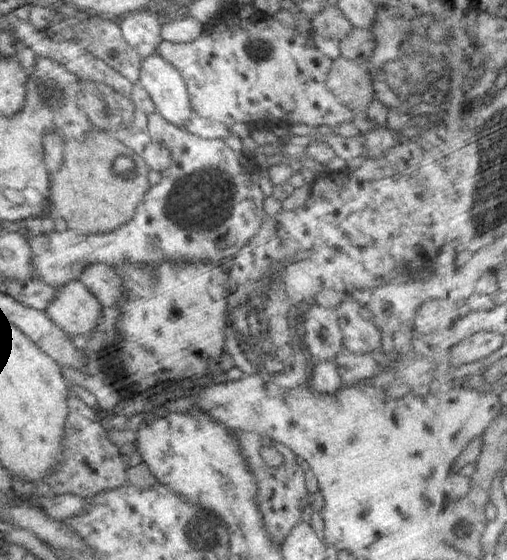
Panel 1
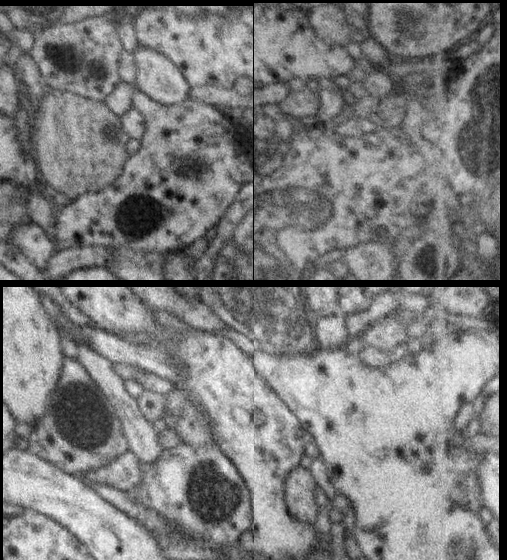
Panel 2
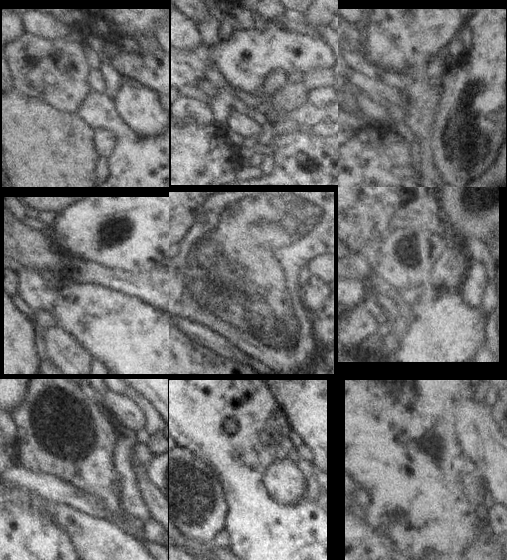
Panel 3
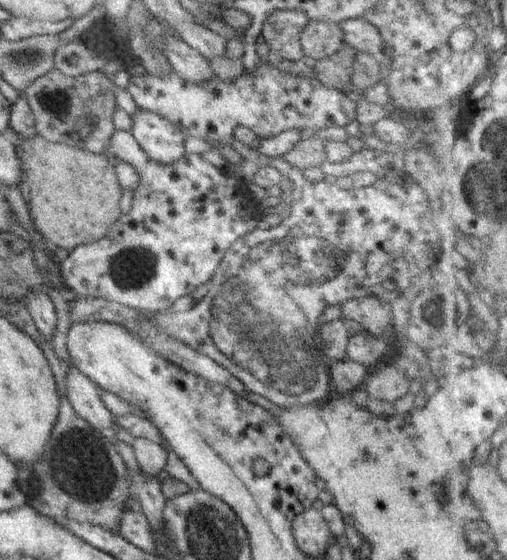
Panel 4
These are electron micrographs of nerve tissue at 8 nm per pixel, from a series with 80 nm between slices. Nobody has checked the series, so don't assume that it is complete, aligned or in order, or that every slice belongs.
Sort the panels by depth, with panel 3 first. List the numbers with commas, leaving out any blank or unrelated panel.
3, 4, 2, 1

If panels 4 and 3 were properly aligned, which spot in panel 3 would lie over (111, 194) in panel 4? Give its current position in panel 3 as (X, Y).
(94, 158)

